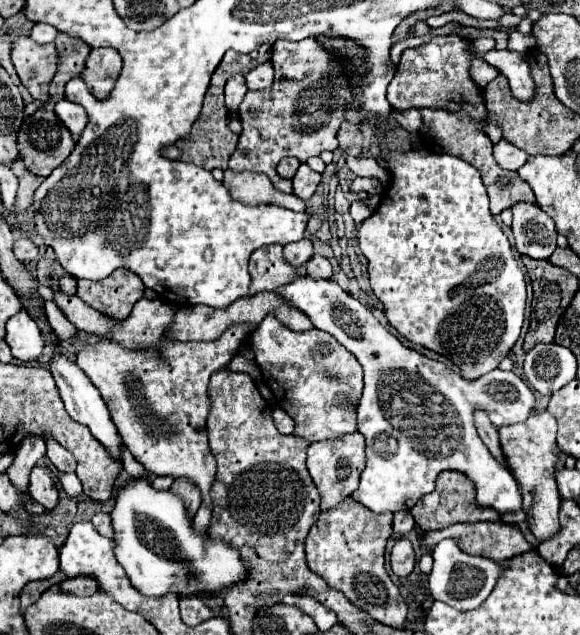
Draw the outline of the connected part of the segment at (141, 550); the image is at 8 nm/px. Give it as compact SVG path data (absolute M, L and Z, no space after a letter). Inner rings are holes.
M137 479L119 491L111 519L117 561L143 595L159 597L171 591L185 597L199 589L213 593L245 579L245 565L239 553L221 541L193 533L191 517L187 517L181 499L171 491L155 491L145 479Z

